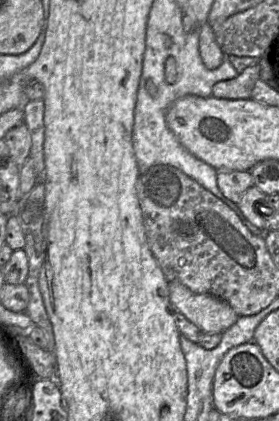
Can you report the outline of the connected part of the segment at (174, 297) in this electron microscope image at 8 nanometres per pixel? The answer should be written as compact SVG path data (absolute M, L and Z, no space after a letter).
M178 281L169 282L170 302L203 333L222 334L239 318L224 300L211 294L197 294Z

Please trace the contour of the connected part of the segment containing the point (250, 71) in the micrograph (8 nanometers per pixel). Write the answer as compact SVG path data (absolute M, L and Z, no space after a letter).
M251 65L236 78L216 83L212 88L212 96L221 99L251 99L255 83L259 80L260 66Z

